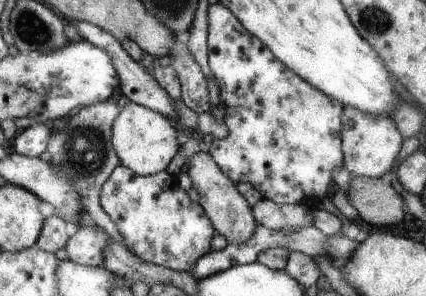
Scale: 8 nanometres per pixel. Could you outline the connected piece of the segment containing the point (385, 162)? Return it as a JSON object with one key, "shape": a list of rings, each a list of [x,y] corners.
{"shape":[[[346,106],[342,115],[342,151],[345,153],[345,166],[354,176],[377,179],[389,172],[399,156],[404,136],[399,132],[395,121],[387,116],[371,116],[359,108]]]}

